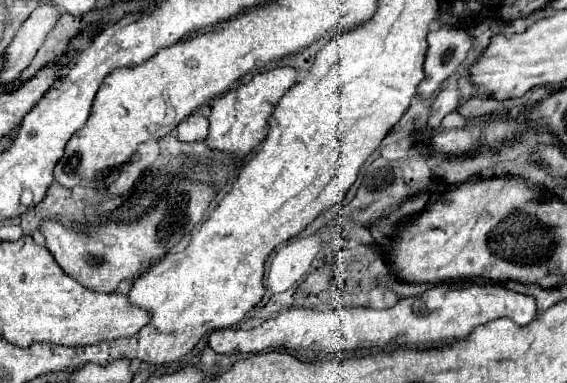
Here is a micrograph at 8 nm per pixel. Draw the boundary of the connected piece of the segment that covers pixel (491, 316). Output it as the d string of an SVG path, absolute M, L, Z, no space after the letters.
M438 284L424 294L402 298L388 310L374 308L346 308L318 312L314 308L288 308L276 318L262 322L250 330L214 330L208 336L208 346L218 354L240 352L258 354L264 350L294 350L302 356L314 358L334 352L350 352L360 348L396 348L400 344L424 342L452 342L466 338L476 326L488 324L496 318L512 318L518 324L528 324L538 316L534 296L512 292L498 284Z

